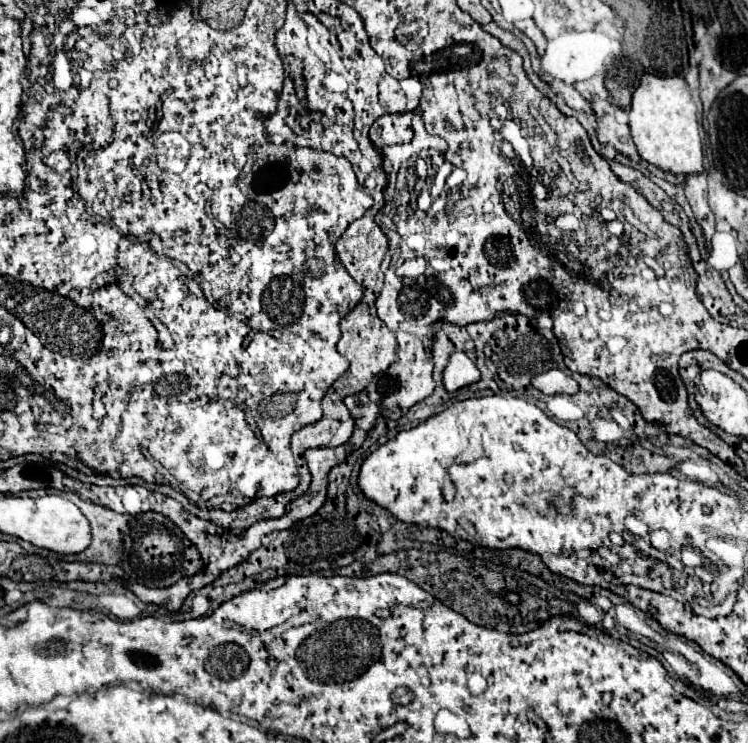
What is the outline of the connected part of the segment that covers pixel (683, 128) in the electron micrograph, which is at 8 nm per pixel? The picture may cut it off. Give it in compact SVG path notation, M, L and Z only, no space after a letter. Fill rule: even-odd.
M643 75L633 93L629 127L641 159L673 175L699 175L703 171L703 145L697 123L697 107L681 77Z

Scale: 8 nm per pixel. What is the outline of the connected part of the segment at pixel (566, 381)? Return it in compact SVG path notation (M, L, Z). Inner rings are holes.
M549 369L545 373L539 373L531 379L531 385L535 389L539 389L541 393L545 395L557 395L557 393L567 393L567 395L573 395L577 393L577 381L563 373L561 369Z

